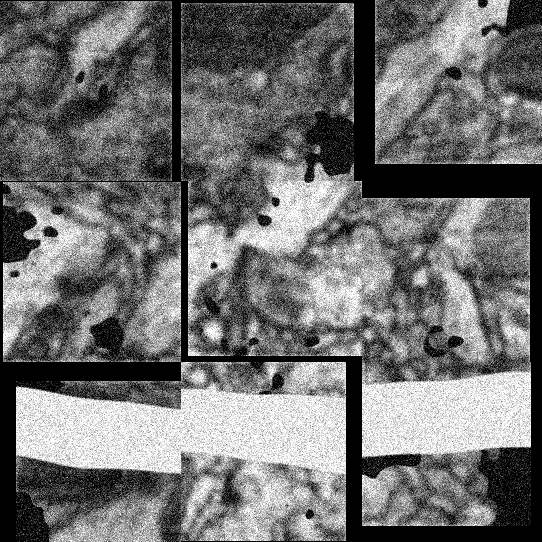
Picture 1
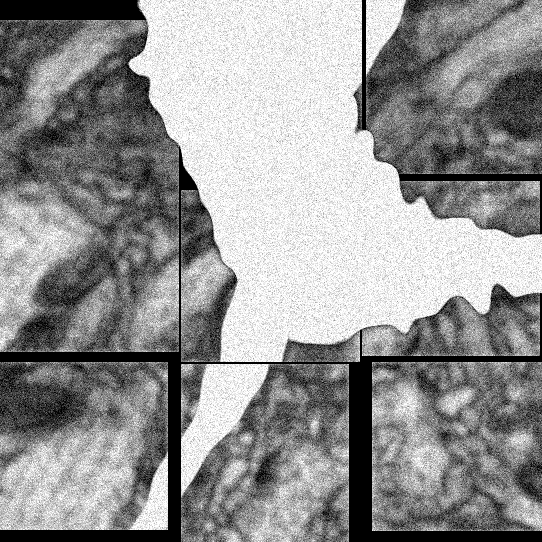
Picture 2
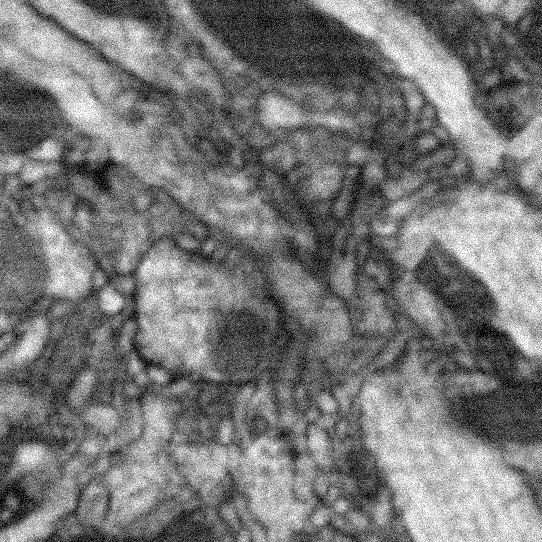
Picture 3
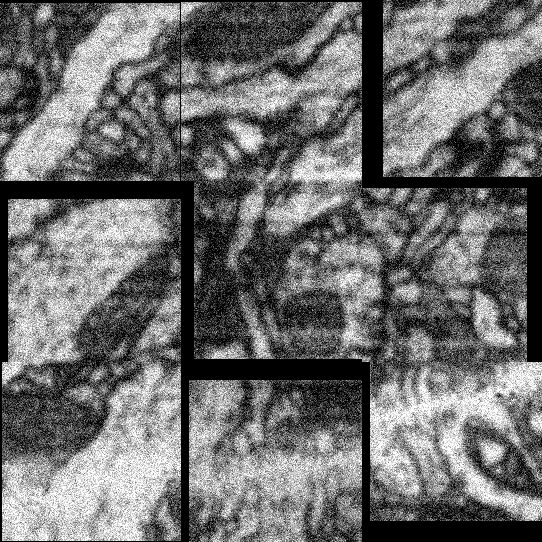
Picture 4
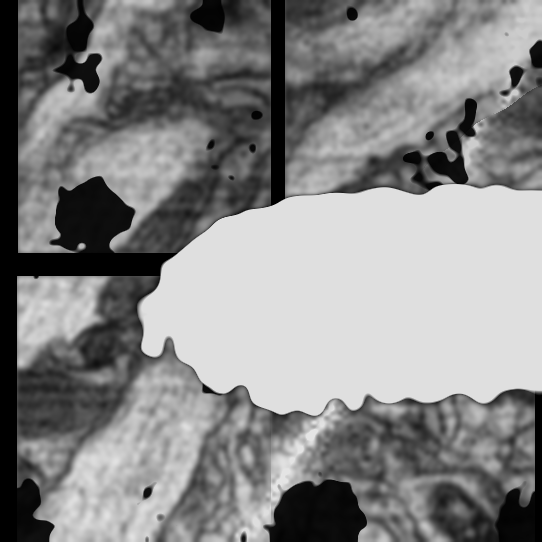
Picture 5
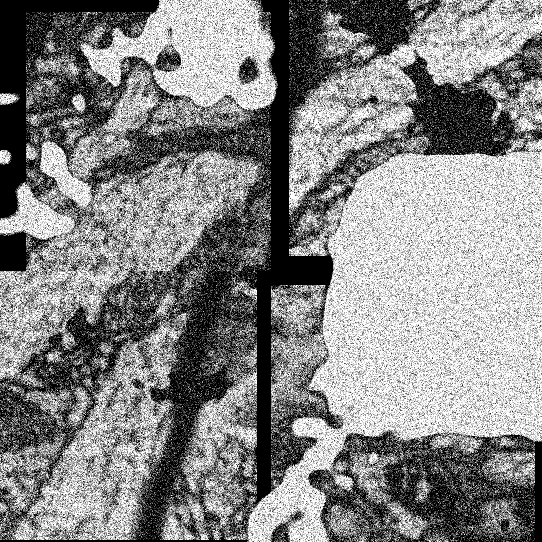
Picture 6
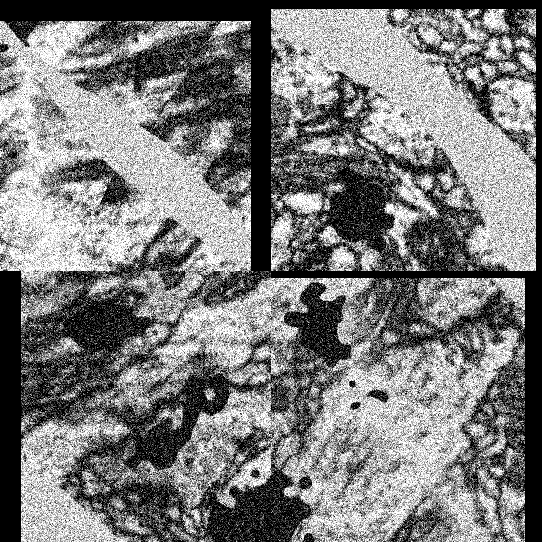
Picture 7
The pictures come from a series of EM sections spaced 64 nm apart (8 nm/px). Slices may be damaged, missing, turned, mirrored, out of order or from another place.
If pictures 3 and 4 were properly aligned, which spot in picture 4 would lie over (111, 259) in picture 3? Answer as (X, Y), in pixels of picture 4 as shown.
(411, 248)

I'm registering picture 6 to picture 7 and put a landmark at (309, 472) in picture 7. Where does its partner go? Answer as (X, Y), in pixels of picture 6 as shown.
(94, 447)

